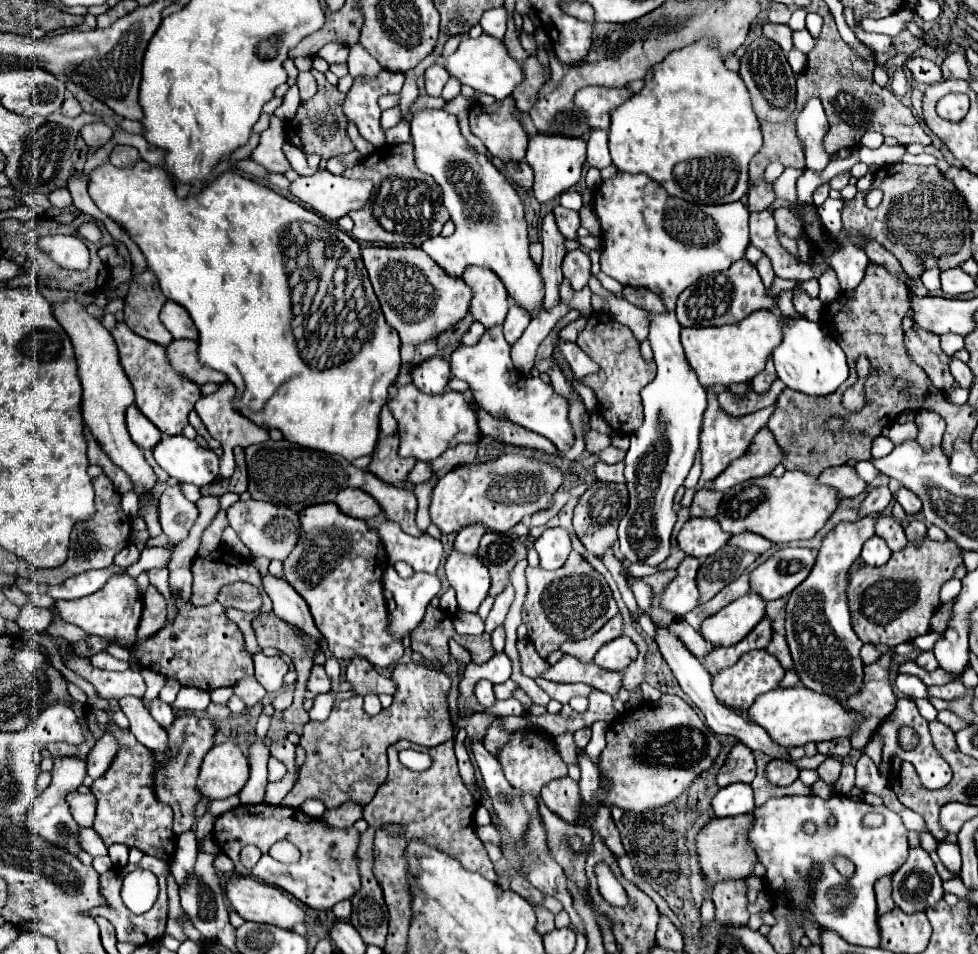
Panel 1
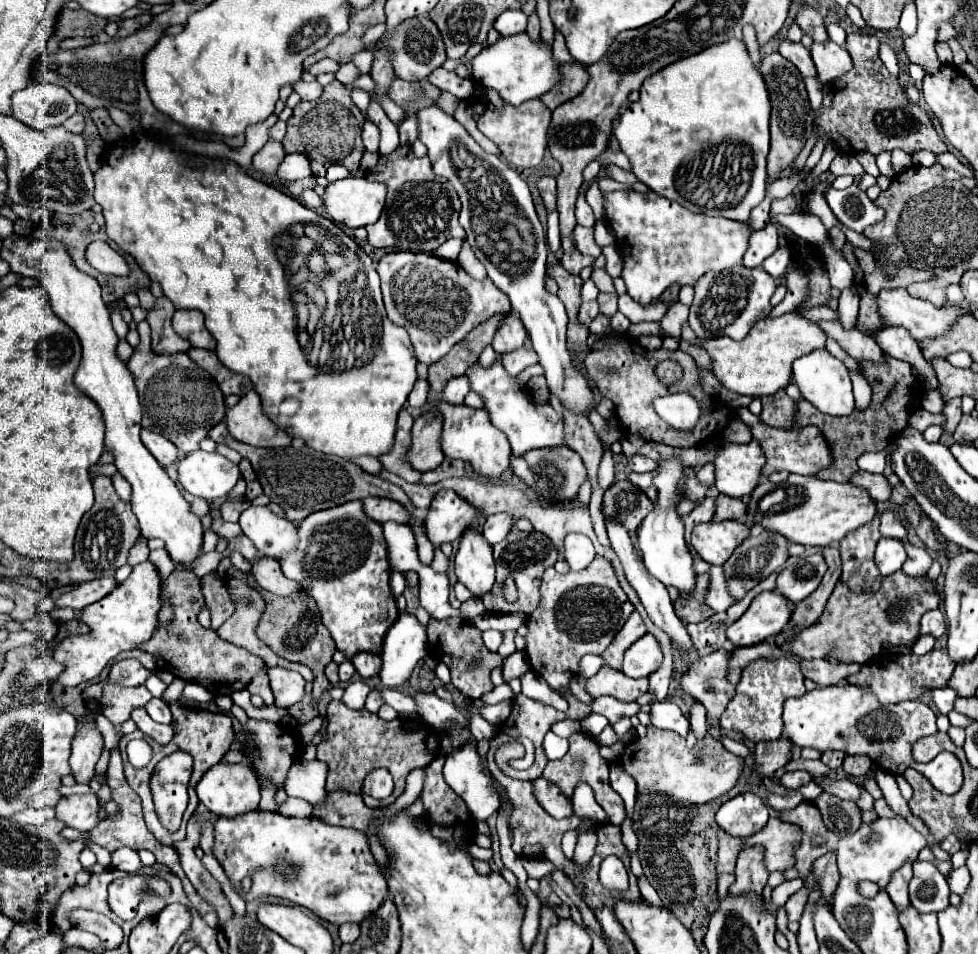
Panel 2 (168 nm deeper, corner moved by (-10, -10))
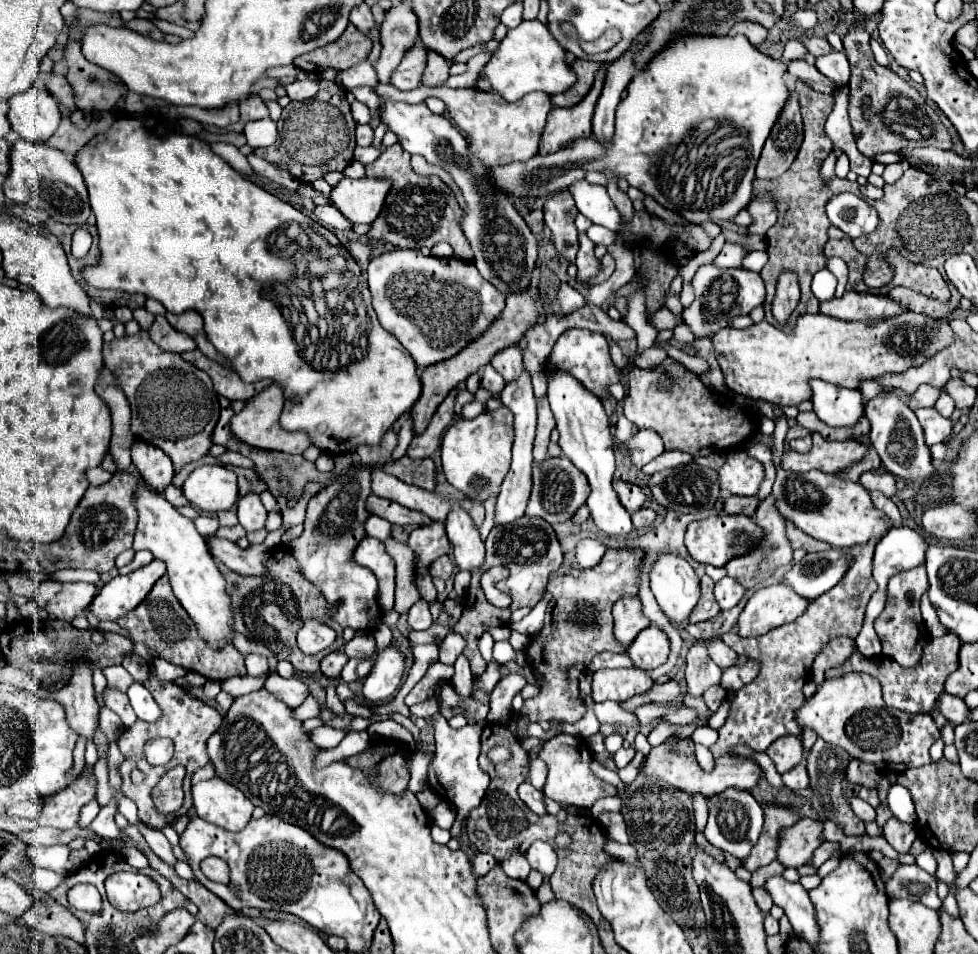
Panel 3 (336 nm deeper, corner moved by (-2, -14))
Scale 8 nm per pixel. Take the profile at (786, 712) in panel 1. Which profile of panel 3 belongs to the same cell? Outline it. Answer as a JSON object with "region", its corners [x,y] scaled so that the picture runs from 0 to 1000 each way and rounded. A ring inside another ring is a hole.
{"region":[[[865,706],[861,711],[843,713],[843,717],[834,723],[834,727],[828,734],[824,734],[824,738],[818,744],[814,744],[814,757],[818,759],[820,765],[832,765],[843,778],[863,784],[871,795],[894,801],[900,807],[900,811],[906,813],[922,811],[928,805],[953,801],[949,786],[961,771],[961,765],[951,748],[930,748],[906,740],[902,734],[900,717],[888,706]]]}

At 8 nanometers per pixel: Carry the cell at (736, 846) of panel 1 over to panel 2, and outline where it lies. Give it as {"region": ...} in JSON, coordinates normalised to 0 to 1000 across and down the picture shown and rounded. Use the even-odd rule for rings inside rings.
{"region":[[[787,857],[777,872],[761,878],[759,885],[761,887],[779,885],[783,889],[783,910],[791,914],[810,910],[810,891],[818,887],[818,881],[820,881],[818,866],[798,862],[798,857]]]}

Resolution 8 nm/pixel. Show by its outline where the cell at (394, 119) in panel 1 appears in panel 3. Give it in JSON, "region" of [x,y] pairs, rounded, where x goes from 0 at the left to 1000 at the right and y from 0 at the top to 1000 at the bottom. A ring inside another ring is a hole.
{"region":[[[376,90],[364,91],[360,92],[358,96],[364,101],[364,105],[368,105],[370,109],[374,109],[380,119],[387,119],[387,115],[391,111],[391,105],[387,103],[387,99],[380,92]]]}

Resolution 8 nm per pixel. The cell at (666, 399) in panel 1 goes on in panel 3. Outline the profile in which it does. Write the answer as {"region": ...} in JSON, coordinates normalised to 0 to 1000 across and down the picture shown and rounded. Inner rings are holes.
{"region":[[[683,577],[673,581],[673,585],[669,587],[669,591],[665,595],[665,616],[671,625],[671,631],[679,639],[679,644],[695,654],[699,654],[703,650],[703,644],[708,642],[708,637],[712,635],[712,631],[716,627],[716,608],[712,604],[710,595],[695,581],[689,581]]]}

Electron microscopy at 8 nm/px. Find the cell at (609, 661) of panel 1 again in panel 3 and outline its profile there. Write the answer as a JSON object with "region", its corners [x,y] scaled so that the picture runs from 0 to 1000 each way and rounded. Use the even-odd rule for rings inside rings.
{"region":[[[663,656],[650,667],[640,686],[644,688],[648,700],[669,702],[681,694],[683,683],[685,683],[685,673],[681,665],[671,656]]]}

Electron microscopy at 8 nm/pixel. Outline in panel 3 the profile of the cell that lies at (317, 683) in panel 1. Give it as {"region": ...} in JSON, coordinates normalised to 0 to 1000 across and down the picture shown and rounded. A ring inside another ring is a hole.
{"region":[[[339,683],[329,692],[329,706],[333,711],[346,711],[354,694],[356,694],[356,688],[352,683]]]}

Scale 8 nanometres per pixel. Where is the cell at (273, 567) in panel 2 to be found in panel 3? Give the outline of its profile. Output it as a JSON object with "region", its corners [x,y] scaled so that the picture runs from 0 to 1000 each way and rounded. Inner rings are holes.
{"region":[[[280,556],[274,558],[268,570],[256,570],[252,577],[247,577],[235,566],[223,566],[215,562],[215,577],[219,585],[245,604],[272,604],[272,589],[278,585],[278,577],[288,570],[286,564],[288,556]]]}

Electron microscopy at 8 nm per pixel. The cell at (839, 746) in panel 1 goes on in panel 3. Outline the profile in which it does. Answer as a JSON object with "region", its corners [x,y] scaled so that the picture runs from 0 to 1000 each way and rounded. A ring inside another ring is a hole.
{"region":[[[869,797],[867,805],[865,805],[865,818],[869,822],[879,822],[885,826],[896,826],[898,818],[900,818],[900,809],[896,807],[896,803],[883,801],[879,797]]]}

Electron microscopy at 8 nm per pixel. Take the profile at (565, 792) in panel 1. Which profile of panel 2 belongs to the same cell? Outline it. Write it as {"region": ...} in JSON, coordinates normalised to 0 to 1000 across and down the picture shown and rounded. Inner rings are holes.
{"region":[[[548,816],[544,820],[546,824],[546,832],[548,839],[552,841],[552,845],[564,855],[564,857],[581,857],[585,855],[585,841],[573,830],[573,826],[564,820],[560,820],[558,816]]]}

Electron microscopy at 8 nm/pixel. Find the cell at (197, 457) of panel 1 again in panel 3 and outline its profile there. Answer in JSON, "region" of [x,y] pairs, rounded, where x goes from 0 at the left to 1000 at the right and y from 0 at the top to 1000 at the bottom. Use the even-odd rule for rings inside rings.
{"region":[[[227,486],[202,488],[192,497],[186,516],[196,530],[221,539],[225,535],[233,535],[241,526],[241,497]]]}

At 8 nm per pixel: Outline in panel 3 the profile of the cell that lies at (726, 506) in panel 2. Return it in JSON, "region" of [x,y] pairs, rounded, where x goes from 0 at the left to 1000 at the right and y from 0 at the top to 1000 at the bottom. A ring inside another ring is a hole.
{"region":[[[746,520],[740,524],[740,537],[742,539],[761,539],[761,541],[769,541],[771,535],[775,530],[775,522],[771,520]]]}

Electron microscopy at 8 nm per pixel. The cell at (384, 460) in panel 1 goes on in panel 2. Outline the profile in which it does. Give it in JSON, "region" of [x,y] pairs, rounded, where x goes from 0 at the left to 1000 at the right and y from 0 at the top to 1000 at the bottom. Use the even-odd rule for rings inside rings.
{"region":[[[448,428],[434,432],[423,442],[421,470],[417,476],[417,482],[423,488],[423,493],[436,495],[452,486],[454,474],[450,472],[450,451],[452,451],[452,438]]]}

